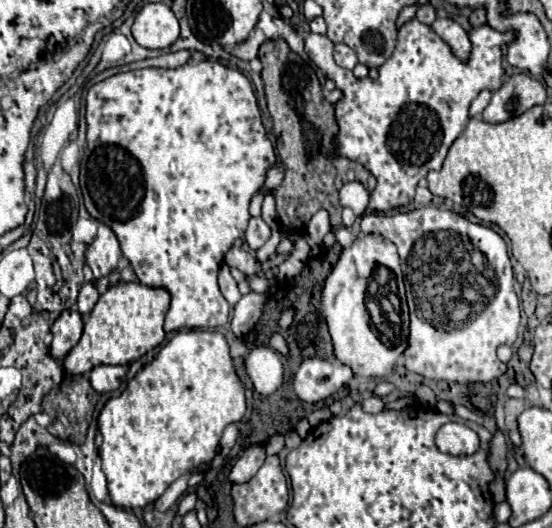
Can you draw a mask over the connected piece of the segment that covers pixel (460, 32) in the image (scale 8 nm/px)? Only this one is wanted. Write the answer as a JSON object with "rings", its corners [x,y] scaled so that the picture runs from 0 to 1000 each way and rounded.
{"rings":[[[790,36],[783,44],[783,55],[819,89],[819,100],[833,112],[848,112],[851,104],[851,78],[844,59],[819,36]]]}

